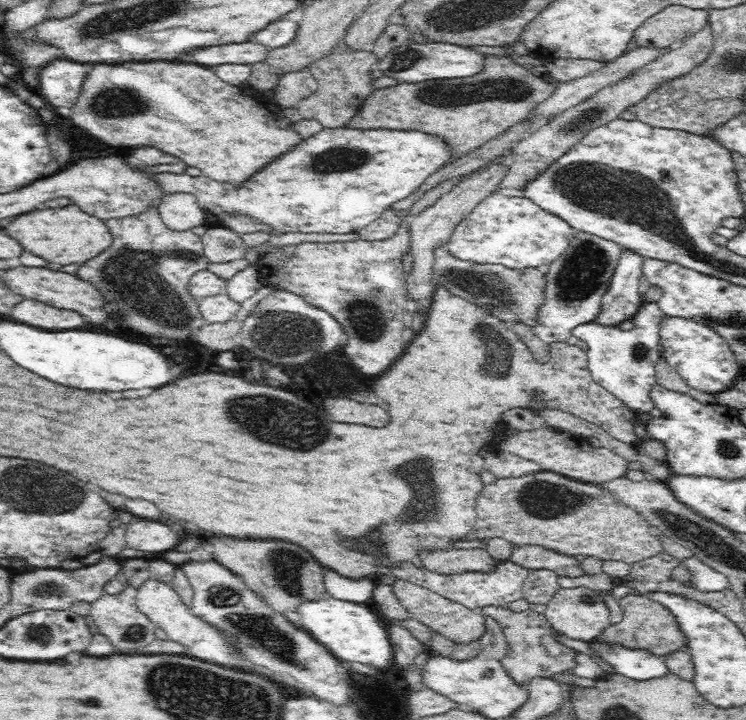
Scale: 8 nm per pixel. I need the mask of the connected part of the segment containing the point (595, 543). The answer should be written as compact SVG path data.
M548 471L520 478L499 478L492 484L483 484L476 496L474 510L474 530L469 534L472 539L502 538L512 546L542 546L574 558L582 555L601 562L626 562L631 566L663 552L658 532L651 529L646 521L635 517L632 509L616 503L610 493L600 491L596 485L574 481Z

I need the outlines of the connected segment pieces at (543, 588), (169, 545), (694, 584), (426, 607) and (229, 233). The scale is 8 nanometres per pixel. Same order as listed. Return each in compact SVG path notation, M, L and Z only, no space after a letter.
M531 570L521 588L522 599L526 600L530 607L548 604L554 594L561 590L558 577L550 570Z
M148 520L130 522L126 526L124 538L126 538L125 547L145 552L150 556L161 555L180 544L172 528Z
M692 556L678 560L679 564L676 566L680 565L690 572L690 581L682 582L682 585L688 585L691 590L696 590L699 594L712 594L728 589L726 575L713 570L700 559Z
M398 578L391 585L391 590L398 603L408 611L410 617L429 626L431 631L435 631L446 640L454 643L480 640L484 633L484 614L481 611L466 608L466 606L435 594L427 588Z
M210 227L202 241L202 255L208 263L230 262L244 258L245 247L238 233L226 227Z

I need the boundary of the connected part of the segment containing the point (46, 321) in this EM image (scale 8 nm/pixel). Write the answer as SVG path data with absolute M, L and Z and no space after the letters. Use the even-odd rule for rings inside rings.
M23 300L15 304L10 312L10 318L44 330L74 330L86 326L84 317L80 314L70 310L58 310L36 300Z

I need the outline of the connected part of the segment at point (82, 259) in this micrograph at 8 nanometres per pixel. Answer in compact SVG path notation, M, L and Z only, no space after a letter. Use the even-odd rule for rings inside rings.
M74 203L64 208L46 208L22 214L8 224L6 232L18 240L24 250L58 264L83 264L110 248L113 243L113 234L105 219L88 214Z

